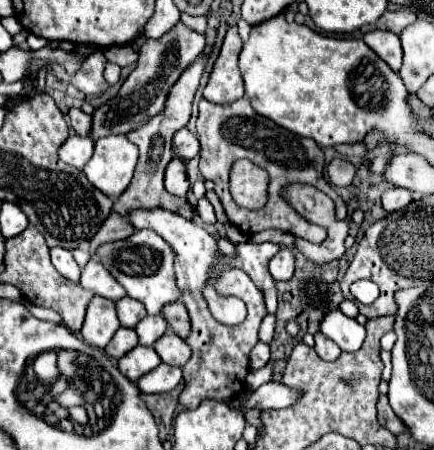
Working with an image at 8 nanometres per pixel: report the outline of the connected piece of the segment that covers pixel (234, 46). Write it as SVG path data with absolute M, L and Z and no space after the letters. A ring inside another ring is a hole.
M233 25L225 35L225 41L215 61L209 83L203 89L203 97L207 101L223 105L223 103L233 103L245 95L243 79L237 67L237 57L241 53L241 47L243 47L243 41L237 33L237 25Z

